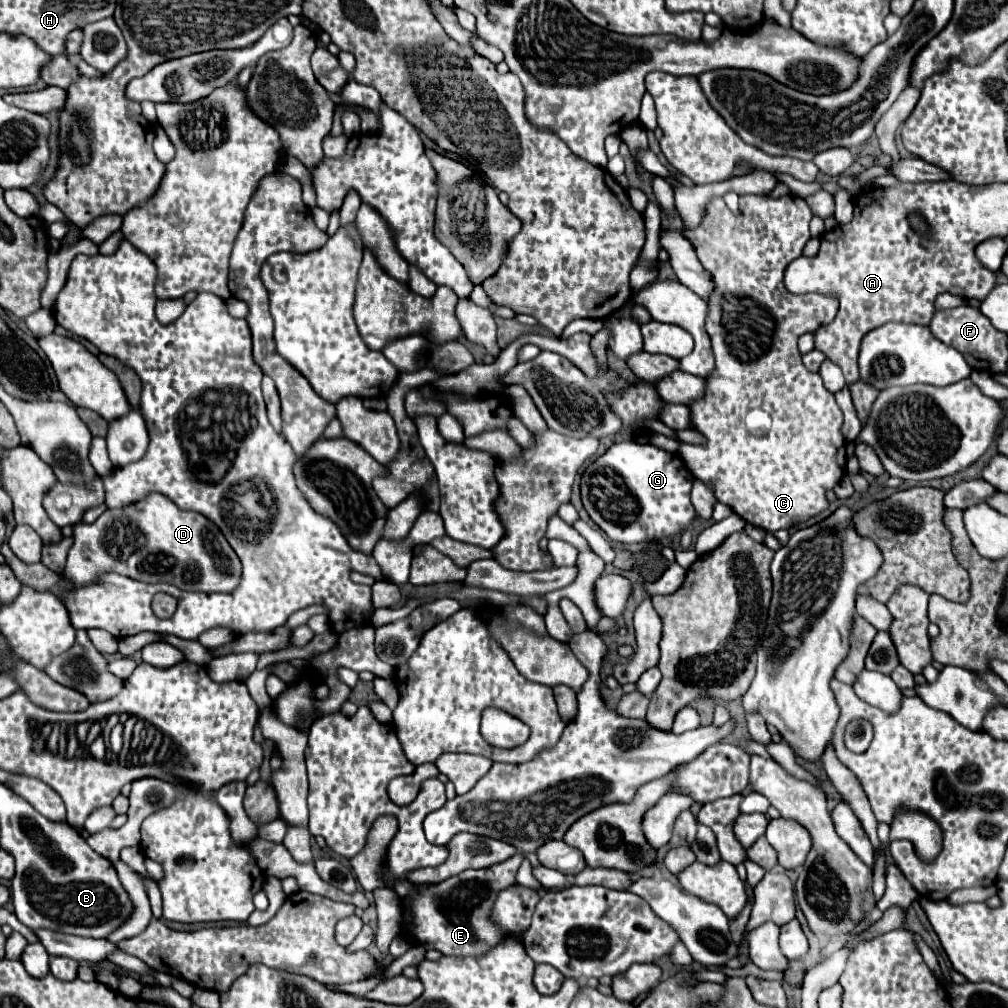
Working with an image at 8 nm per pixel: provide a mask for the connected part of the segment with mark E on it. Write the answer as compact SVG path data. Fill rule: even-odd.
M514 854L500 864L482 870L466 870L440 884L426 886L424 890L414 890L414 884L410 884L408 880L394 882L392 888L410 906L414 938L426 950L438 950L444 956L482 956L492 950L500 940L504 940L504 934L488 920L488 914L494 906L498 890L516 884L514 876L522 860L522 854Z

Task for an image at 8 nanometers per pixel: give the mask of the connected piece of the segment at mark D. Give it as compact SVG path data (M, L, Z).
M150 492L134 504L106 510L94 524L78 522L74 526L74 544L68 550L64 574L70 576L76 586L84 586L94 582L102 572L116 572L150 584L168 582L194 592L232 592L240 582L240 560L212 520L198 512L180 510L164 494Z

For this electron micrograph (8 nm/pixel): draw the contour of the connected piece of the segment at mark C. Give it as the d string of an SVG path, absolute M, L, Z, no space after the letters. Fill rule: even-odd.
M746 194L740 196L738 212L730 212L718 196L706 204L706 214L696 228L682 228L682 234L690 240L700 264L712 274L714 282L714 290L708 298L706 332L712 340L716 366L704 378L704 396L688 404L690 424L706 442L680 444L678 456L696 480L712 484L718 502L730 506L746 522L768 532L792 528L792 524L806 522L826 510L826 492L830 492L846 472L846 442L840 434L842 410L834 394L824 388L820 374L810 372L802 364L796 346L802 334L814 332L824 322L830 324L836 318L838 298L818 292L798 296L784 288L784 270L792 260L802 256L802 248L810 240L810 218L812 210L806 200L792 194L782 198ZM754 408L766 410L772 418L770 430L762 436L754 436L746 428L746 414Z

